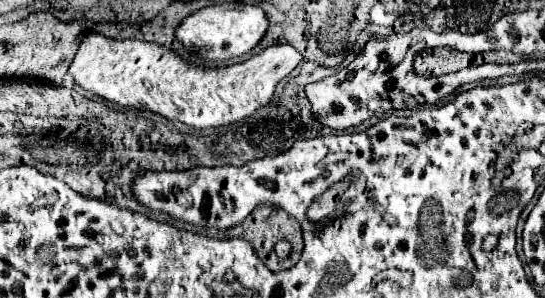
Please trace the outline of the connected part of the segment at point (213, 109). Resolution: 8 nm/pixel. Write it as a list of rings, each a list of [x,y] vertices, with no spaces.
[[[94,31],[80,43],[68,73],[82,89],[96,93],[110,103],[150,109],[166,119],[204,129],[236,123],[268,105],[278,81],[290,75],[300,61],[302,55],[292,45],[274,45],[244,63],[200,67],[186,63],[176,51],[164,45],[140,39],[118,41]]]

